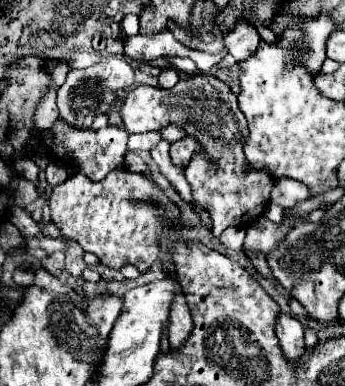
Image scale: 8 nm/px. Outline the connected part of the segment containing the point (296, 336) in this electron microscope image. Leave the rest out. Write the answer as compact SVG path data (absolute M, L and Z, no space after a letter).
M280 311L278 321L276 321L276 335L288 359L294 361L304 353L304 327L296 317Z

